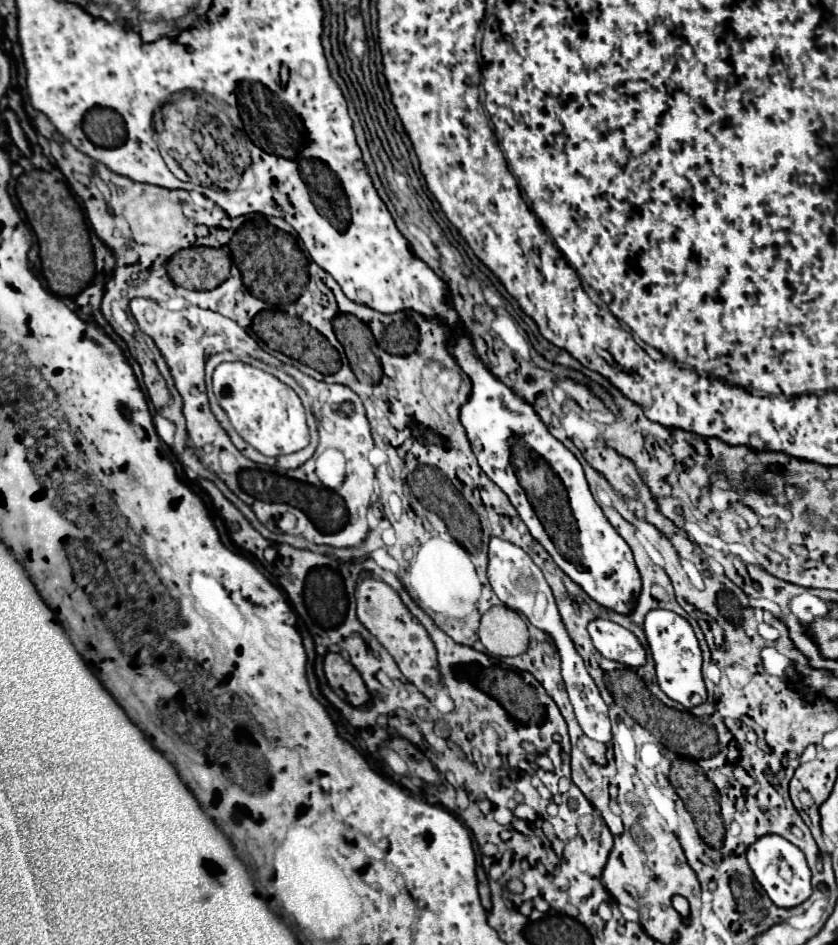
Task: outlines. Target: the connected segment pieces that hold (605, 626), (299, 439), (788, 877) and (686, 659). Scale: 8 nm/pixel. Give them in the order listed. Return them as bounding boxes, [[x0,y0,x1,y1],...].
[[589,620,645,668],[213,362,309,456],[747,834,811,908],[645,609,707,708]]

